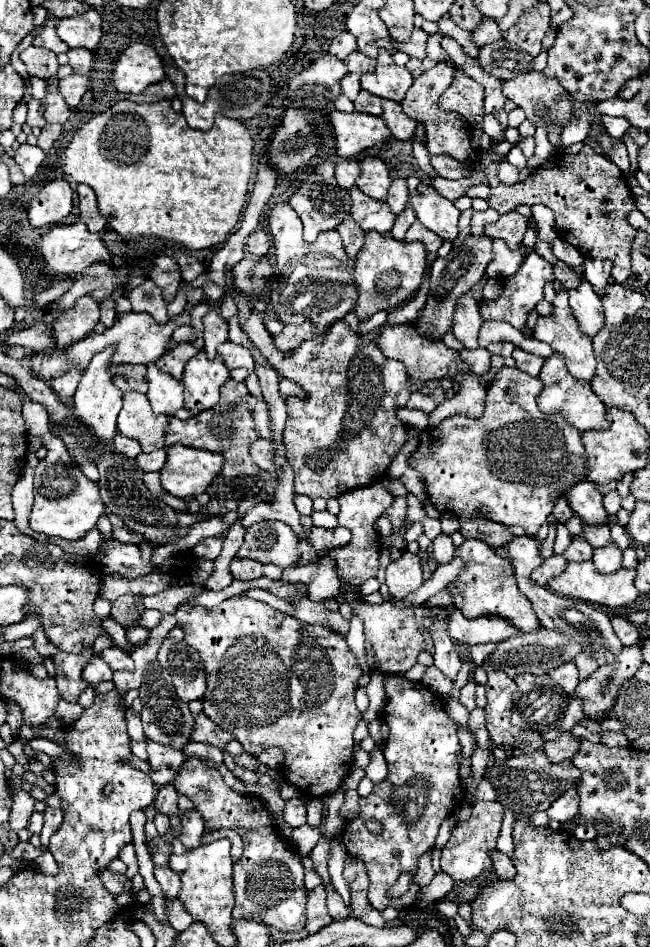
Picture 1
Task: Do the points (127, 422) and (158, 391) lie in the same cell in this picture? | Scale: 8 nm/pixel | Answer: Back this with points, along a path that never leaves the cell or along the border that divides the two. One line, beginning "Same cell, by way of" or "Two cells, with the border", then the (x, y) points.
Two cells, with the border (146, 394), (147, 398), (149, 399), (151, 408), (153, 409), (153, 412), (156, 415), (164, 414), (170, 417)

